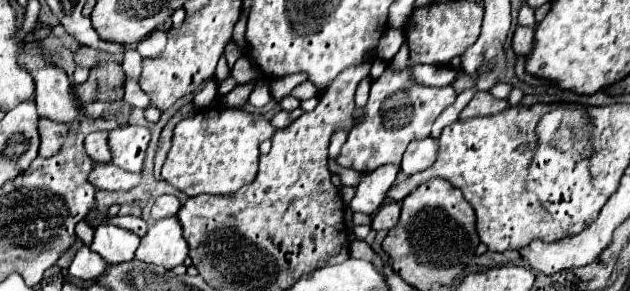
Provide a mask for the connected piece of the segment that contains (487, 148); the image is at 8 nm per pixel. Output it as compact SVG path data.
M535 103L529 107L507 107L493 117L473 117L447 125L439 137L437 161L413 177L393 185L387 197L403 201L423 181L443 177L453 187L463 191L477 215L477 233L489 251L523 249L533 239L539 239L539 201L525 189L525 173L535 149L535 125L549 105Z

